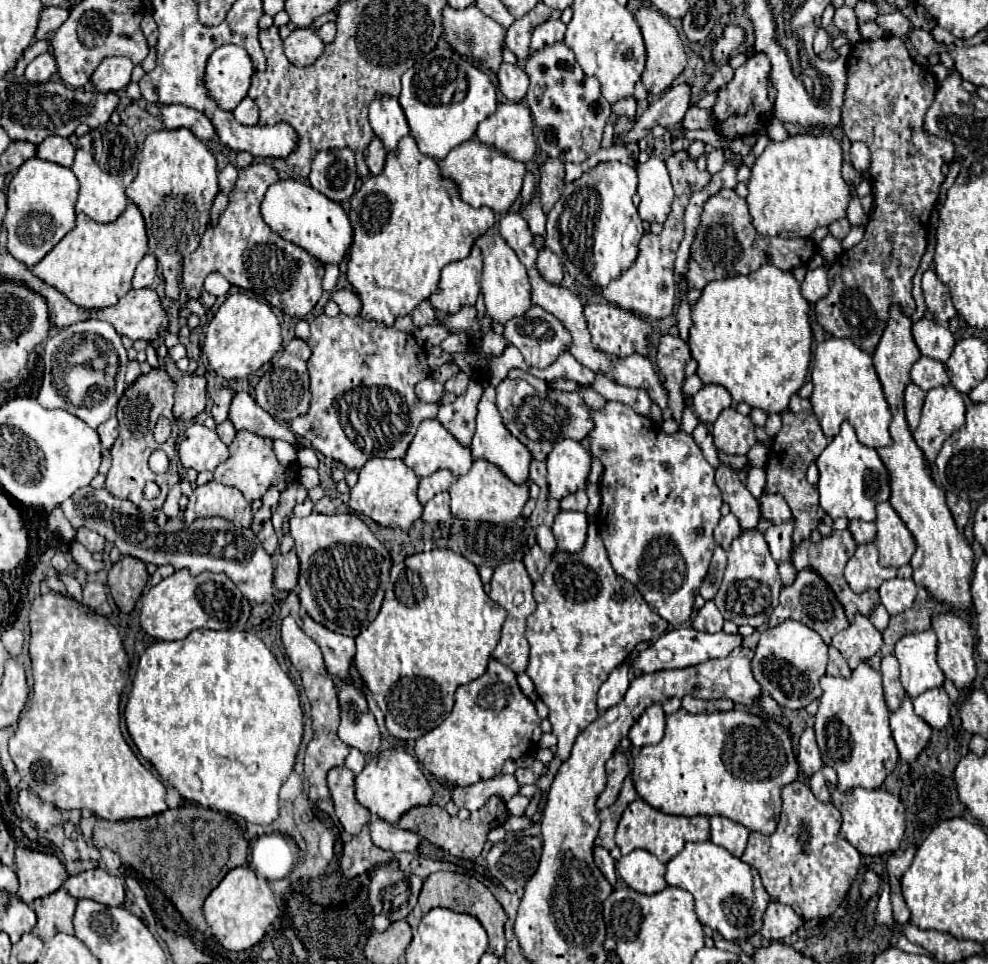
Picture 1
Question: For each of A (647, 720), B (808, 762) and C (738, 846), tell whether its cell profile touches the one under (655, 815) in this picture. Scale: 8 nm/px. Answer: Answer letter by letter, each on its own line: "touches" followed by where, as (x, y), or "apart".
A: apart
B: apart
C: touches (709, 828)

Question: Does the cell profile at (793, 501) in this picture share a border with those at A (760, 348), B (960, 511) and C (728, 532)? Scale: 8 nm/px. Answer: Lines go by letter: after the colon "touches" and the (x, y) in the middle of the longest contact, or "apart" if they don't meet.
A: touches (789, 402)
B: apart
C: apart

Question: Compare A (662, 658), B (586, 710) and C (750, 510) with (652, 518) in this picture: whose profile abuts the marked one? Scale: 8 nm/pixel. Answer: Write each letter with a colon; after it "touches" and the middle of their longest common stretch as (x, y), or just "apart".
A: touches (679, 626)
B: touches (626, 579)
C: touches (717, 486)

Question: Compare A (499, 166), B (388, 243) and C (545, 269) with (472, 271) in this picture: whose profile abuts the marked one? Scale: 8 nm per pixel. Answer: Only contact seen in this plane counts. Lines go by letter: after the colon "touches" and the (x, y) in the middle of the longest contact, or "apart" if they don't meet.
A: apart
B: touches (445, 266)
C: apart

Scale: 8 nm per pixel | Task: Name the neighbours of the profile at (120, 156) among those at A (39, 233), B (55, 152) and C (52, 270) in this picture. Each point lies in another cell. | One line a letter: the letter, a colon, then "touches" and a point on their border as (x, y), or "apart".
A: touches (78, 191)
B: touches (74, 156)
C: touches (102, 223)

